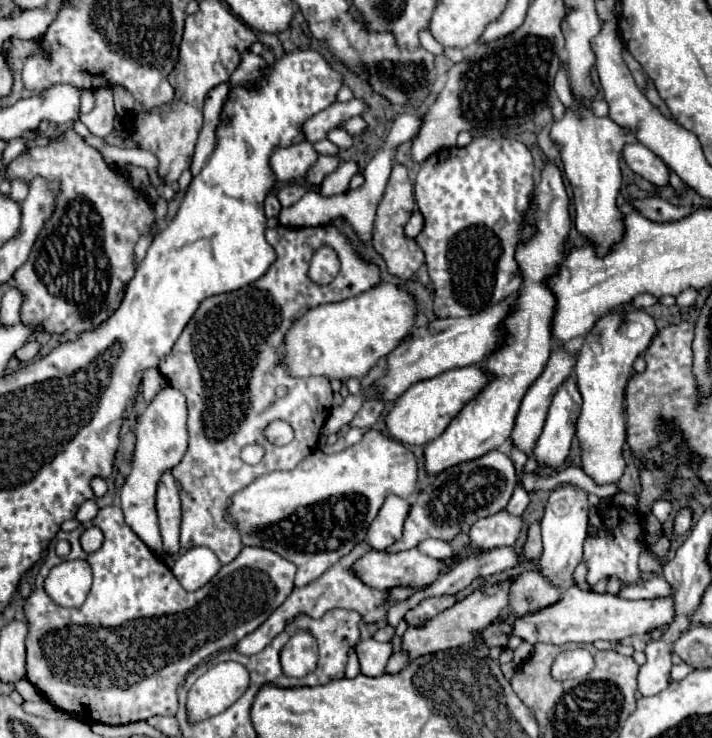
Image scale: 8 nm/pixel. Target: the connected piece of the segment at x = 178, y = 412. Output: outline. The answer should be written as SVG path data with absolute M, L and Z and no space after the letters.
M163 386L155 398L147 404L147 408L137 416L135 424L135 450L131 460L131 472L127 474L119 498L121 498L121 510L125 514L125 522L129 528L145 542L145 546L161 556L161 536L159 536L159 524L157 524L157 512L155 512L155 492L159 478L175 468L183 454L187 452L187 406L185 396L171 388Z

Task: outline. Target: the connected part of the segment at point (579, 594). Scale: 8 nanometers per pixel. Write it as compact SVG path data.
M569 586L561 600L543 612L535 612L531 616L523 616L515 620L513 634L521 636L529 644L547 642L547 644L565 644L565 642L595 642L609 640L619 642L625 636L645 634L663 624L671 624L675 618L675 602L671 596L651 598L651 600L619 600L611 594L585 592L577 586Z

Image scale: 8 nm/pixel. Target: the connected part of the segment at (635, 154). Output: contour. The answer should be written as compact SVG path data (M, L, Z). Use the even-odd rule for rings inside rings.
M633 142L633 144L625 144L623 146L623 158L627 162L627 166L643 176L645 180L649 180L651 184L655 186L663 186L667 184L669 180L669 170L667 166L663 164L661 158L657 158L649 148L645 148L643 144L639 142Z

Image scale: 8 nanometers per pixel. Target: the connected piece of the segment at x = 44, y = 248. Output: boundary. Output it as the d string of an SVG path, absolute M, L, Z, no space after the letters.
M71 128L65 132L67 140L49 142L45 146L27 148L7 166L7 178L25 178L27 182L35 176L47 180L59 180L59 196L53 216L47 220L43 232L39 234L29 260L15 272L17 288L21 288L27 300L21 306L21 320L43 320L45 332L85 332L97 328L115 308L121 304L125 286L135 274L135 254L133 248L139 236L153 222L153 206L147 202L145 194L135 190L129 180L105 164L103 156L87 146L79 134Z

